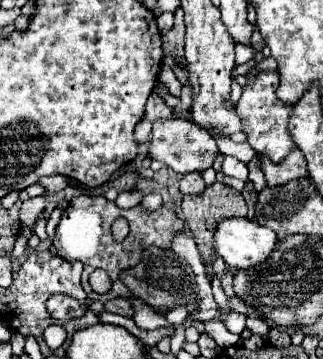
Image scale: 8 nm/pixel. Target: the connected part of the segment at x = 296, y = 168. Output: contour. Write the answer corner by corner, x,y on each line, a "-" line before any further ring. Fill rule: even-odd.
299,149
291,151
281,163
271,163
271,159
261,157
261,169
265,173
265,181
271,187
285,185
293,179
307,177
307,163
303,159
303,153

